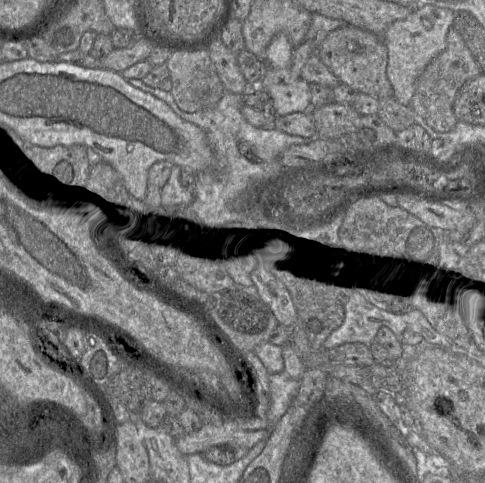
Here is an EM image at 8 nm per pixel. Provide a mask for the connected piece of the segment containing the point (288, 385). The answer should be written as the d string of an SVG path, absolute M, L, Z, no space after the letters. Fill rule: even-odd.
M284 370L270 374L270 406L265 415L268 423L276 425L298 394L300 380L291 378Z

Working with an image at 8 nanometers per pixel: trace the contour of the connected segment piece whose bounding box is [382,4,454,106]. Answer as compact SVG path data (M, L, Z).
M420 5L403 20L391 23L382 36L387 48L387 78L393 88L393 97L409 106L418 77L426 66L446 48L446 37L452 28L454 11L434 5Z

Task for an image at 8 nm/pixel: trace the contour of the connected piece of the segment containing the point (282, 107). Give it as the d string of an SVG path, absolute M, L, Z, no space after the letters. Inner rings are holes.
M298 79L290 84L275 84L265 88L273 101L276 116L310 110L309 83Z

